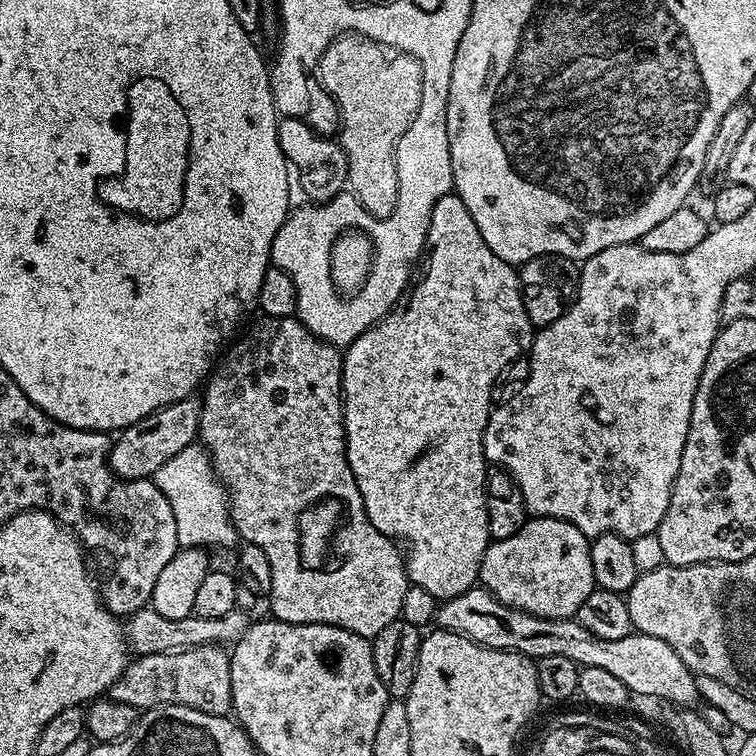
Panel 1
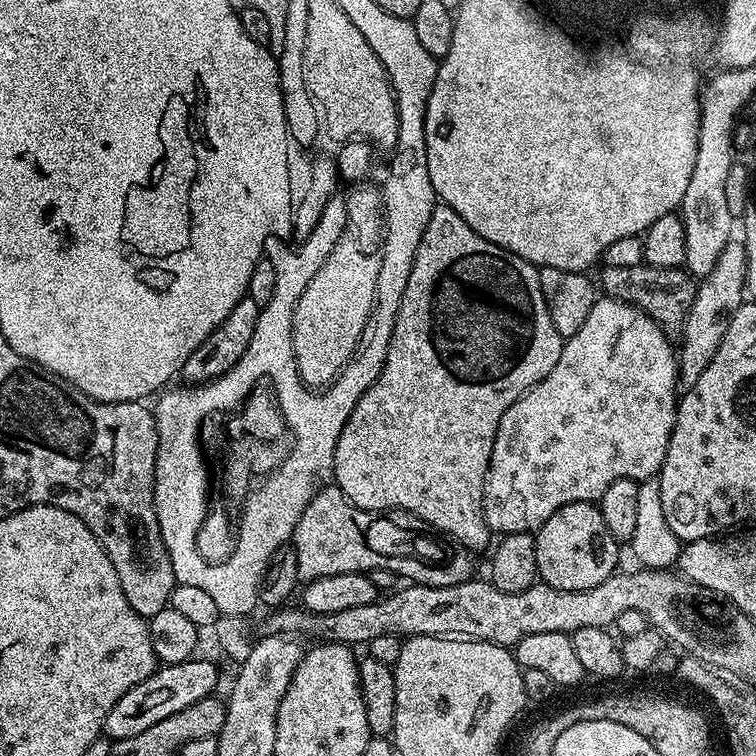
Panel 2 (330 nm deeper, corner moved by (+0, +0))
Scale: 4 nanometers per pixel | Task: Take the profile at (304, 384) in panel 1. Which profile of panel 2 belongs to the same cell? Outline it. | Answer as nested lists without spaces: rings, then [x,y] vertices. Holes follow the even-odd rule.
[[[321,488],[306,510],[302,510],[302,518],[298,518],[298,526],[292,531],[290,543],[298,554],[301,581],[326,578],[330,574],[368,574],[375,568],[385,568],[396,571],[401,578],[413,584],[441,588],[458,586],[477,575],[473,549],[465,544],[445,542],[435,535],[423,536],[388,519],[392,518],[354,506],[340,488]]]

